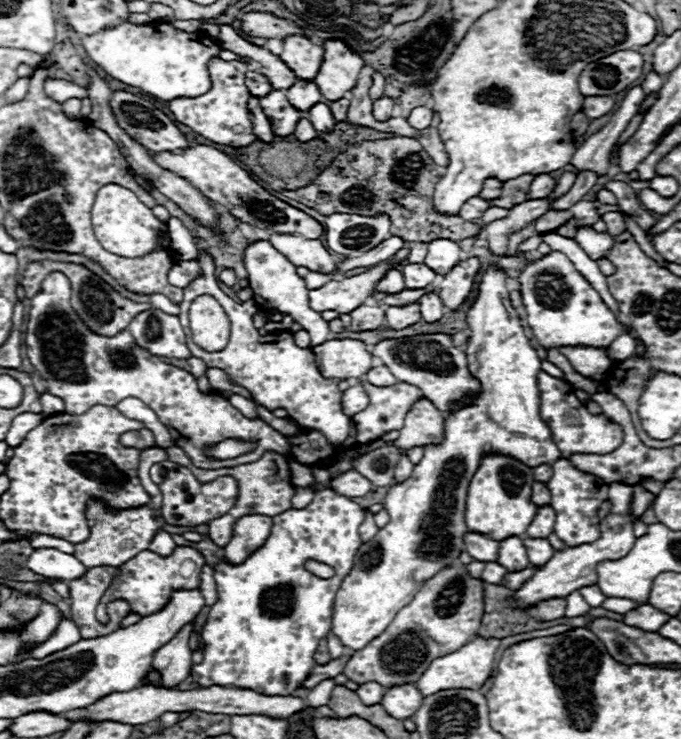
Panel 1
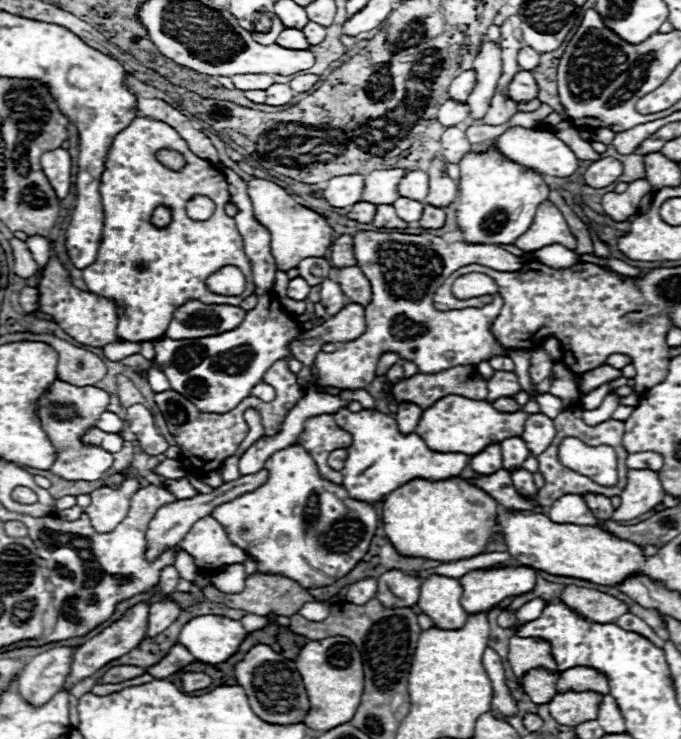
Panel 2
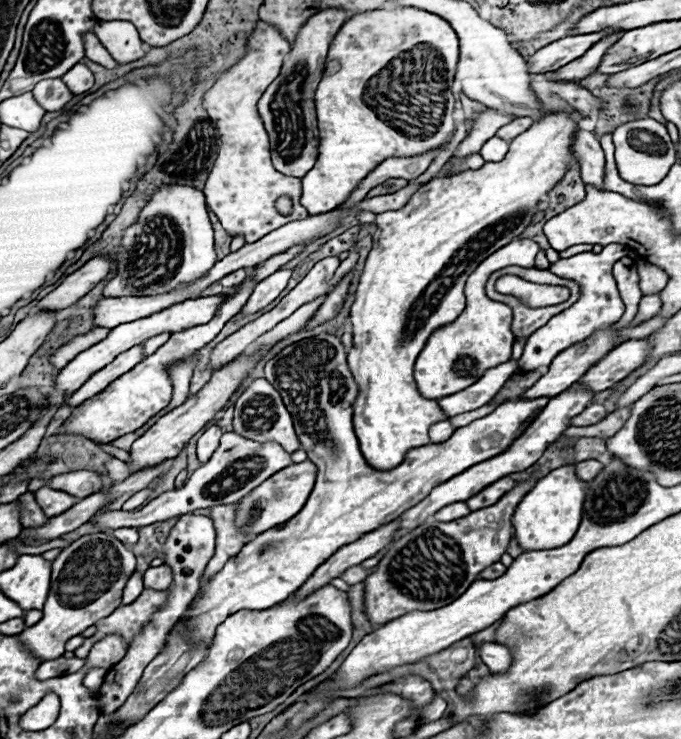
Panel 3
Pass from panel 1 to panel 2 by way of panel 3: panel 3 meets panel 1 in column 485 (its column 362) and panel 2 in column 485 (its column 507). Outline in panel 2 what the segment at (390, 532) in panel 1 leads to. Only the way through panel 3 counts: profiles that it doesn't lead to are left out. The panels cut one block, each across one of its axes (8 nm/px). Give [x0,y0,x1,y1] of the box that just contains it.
[456,150,548,244]

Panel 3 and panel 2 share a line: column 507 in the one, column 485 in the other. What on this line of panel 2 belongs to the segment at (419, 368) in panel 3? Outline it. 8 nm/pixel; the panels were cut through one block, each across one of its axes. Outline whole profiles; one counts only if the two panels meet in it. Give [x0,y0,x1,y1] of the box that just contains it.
[313,232,524,388]

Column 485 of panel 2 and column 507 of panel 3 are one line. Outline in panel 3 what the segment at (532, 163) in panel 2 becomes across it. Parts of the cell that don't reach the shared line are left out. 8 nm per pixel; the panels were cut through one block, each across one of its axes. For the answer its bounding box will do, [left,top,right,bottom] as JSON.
[480,136,508,162]

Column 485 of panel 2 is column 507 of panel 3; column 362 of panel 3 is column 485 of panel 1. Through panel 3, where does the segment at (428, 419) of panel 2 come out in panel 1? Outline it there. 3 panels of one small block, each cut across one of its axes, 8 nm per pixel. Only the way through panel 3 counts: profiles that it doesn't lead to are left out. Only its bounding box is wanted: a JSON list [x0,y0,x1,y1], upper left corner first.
[466,456,538,540]

